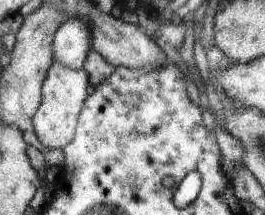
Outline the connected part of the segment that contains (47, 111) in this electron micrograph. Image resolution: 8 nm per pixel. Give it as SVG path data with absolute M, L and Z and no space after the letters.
M61 62L50 65L49 75L42 84L42 103L33 117L35 133L45 148L63 149L74 140L79 116L88 99L89 80L90 77L87 77L86 69L83 67L71 69Z

